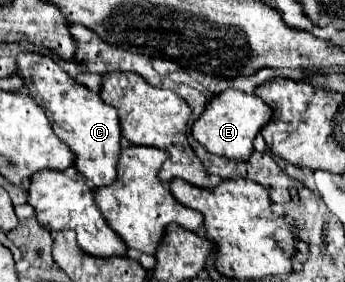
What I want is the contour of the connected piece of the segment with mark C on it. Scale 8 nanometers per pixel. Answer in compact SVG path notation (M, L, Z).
M39 52L19 54L19 74L25 78L29 94L51 118L55 134L75 152L75 166L91 186L111 186L117 180L121 152L121 118L97 92L75 82L51 56Z

